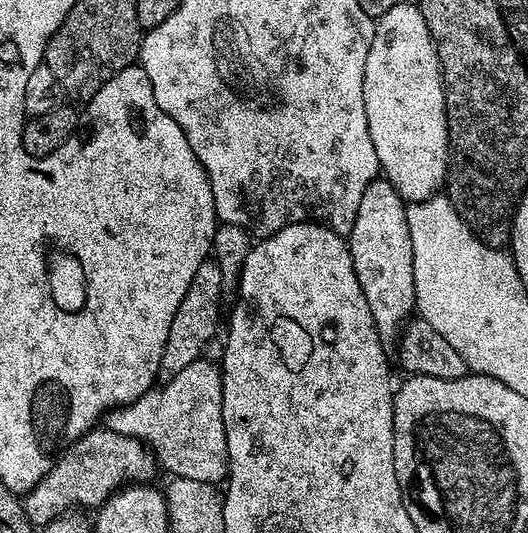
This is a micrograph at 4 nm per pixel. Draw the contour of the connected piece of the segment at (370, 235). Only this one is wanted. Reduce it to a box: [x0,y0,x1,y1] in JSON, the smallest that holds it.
[348,178,415,349]

